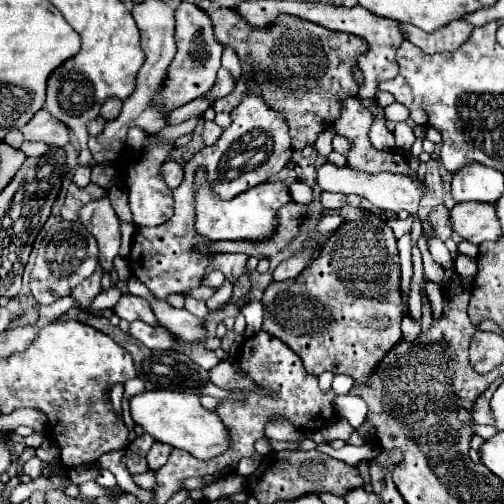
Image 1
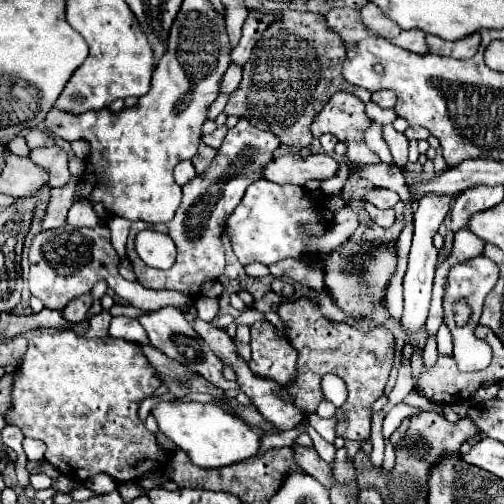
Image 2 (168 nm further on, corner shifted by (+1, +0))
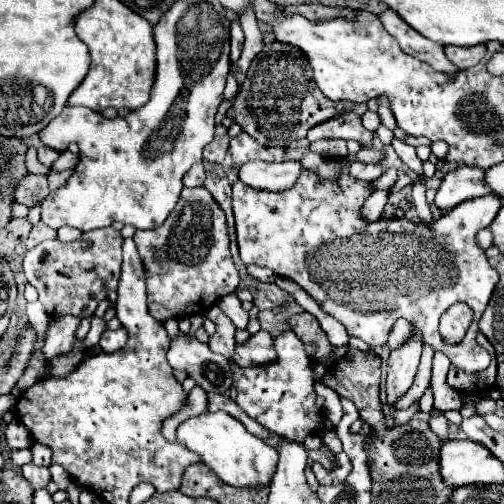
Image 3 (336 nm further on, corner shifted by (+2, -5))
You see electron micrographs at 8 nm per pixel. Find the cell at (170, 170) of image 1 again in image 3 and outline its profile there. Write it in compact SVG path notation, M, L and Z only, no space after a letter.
M194 164L186 174L184 174L184 186L188 188L196 188L204 184L204 166L202 164Z

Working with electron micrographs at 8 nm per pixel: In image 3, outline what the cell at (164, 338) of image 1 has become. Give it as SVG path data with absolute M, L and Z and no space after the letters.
M120 326L118 330L104 330L102 338L100 338L100 346L104 352L114 352L124 348L128 342L128 330L124 326Z

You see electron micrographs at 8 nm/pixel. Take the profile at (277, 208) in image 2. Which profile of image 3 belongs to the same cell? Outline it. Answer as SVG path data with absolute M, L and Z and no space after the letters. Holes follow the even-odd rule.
M344 166L340 178L322 182L310 170L304 170L294 188L284 192L256 190L248 188L248 184L236 180L232 184L232 206L236 216L236 236L242 262L270 268L278 276L292 278L298 282L312 298L320 302L324 312L340 320L350 336L364 340L370 346L382 346L388 340L388 332L398 318L406 318L414 322L422 330L422 338L426 344L434 346L434 350L442 350L456 368L468 374L482 372L490 364L490 354L476 344L478 320L484 314L488 300L498 284L498 272L488 264L484 250L480 250L474 242L478 230L486 228L502 206L502 198L496 194L486 194L480 198L464 200L450 212L446 212L440 220L434 222L434 234L428 226L418 226L412 222L396 222L378 220L366 222L360 216L360 208L364 200L370 196L370 182L354 180L348 174L348 166ZM454 302L466 302L474 310L472 324L458 344L446 344L438 332L438 312L446 312Z

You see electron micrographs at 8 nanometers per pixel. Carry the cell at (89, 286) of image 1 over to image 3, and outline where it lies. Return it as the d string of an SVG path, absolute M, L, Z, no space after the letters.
M62 316L62 318L56 318L50 322L50 328L46 332L46 344L42 348L42 352L48 360L72 350L80 322L82 322L82 318L78 318L78 316Z

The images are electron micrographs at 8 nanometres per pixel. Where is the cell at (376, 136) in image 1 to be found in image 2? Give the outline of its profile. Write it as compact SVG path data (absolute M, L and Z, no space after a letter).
M371 123L371 127L369 127L367 133L365 133L365 141L367 141L369 149L371 149L373 153L377 153L383 163L395 165L395 163L393 163L393 157L391 157L391 153L389 153L389 147L387 147L383 135L381 135L381 125L379 125L379 123Z

